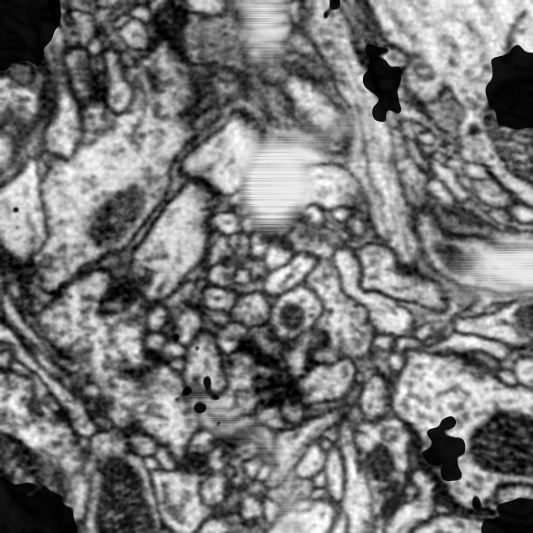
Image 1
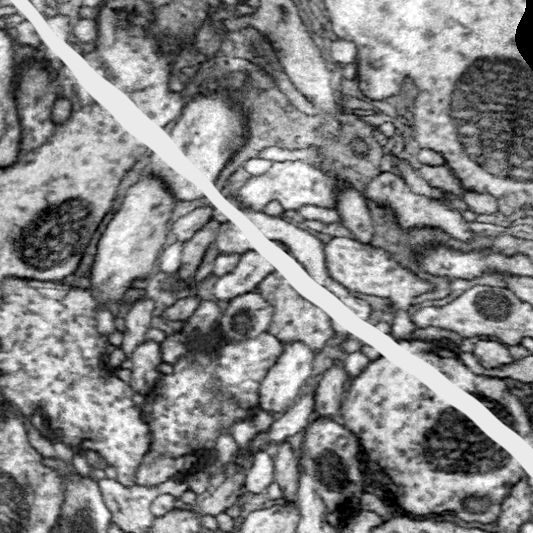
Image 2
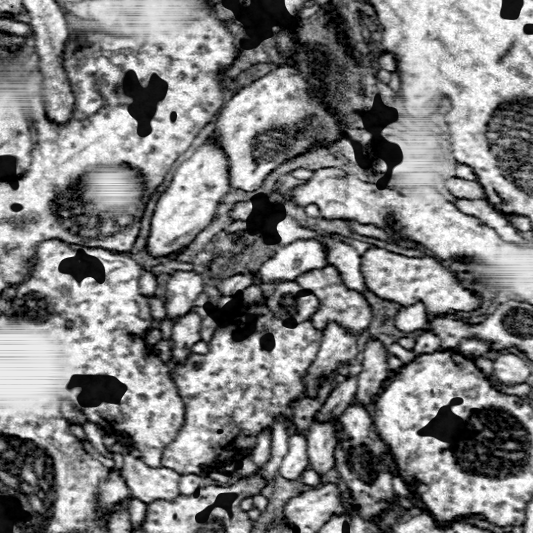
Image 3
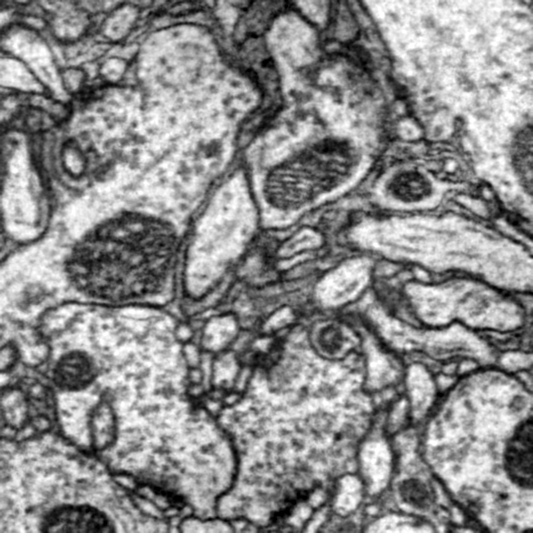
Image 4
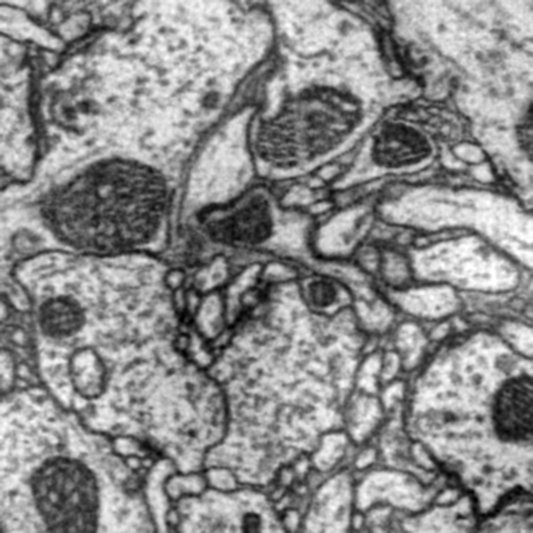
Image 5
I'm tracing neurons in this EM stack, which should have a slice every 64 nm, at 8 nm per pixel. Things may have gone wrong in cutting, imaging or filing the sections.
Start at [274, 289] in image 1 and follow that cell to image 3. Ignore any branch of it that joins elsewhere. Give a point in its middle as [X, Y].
[301, 256]

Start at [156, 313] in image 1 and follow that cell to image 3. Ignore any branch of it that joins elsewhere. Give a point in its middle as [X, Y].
[149, 283]

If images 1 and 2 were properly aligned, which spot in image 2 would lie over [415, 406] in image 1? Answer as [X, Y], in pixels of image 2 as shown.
[368, 411]

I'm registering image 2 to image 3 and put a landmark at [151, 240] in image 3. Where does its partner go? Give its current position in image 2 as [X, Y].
[103, 264]

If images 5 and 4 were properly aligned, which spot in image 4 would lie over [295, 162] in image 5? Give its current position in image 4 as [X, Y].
[303, 205]

